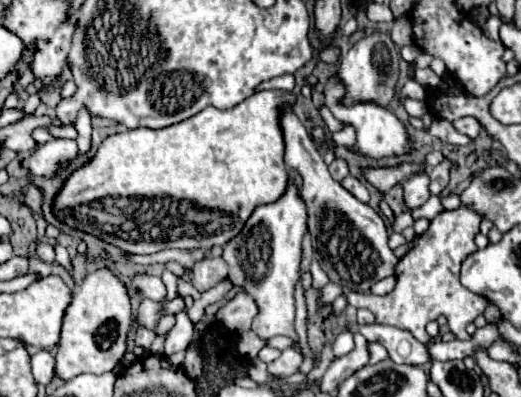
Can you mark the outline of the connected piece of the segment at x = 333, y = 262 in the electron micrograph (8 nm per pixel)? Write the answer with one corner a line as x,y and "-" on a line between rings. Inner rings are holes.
290,109
282,113
280,123
286,143
284,161
304,179
302,199
308,207
308,229
312,233
314,259
320,263
332,283
358,293
370,291
376,281
394,275
398,263
398,257
388,247
388,231
382,217
370,205
360,203
352,193
348,193
338,181
330,177
328,167
324,165
310,133

